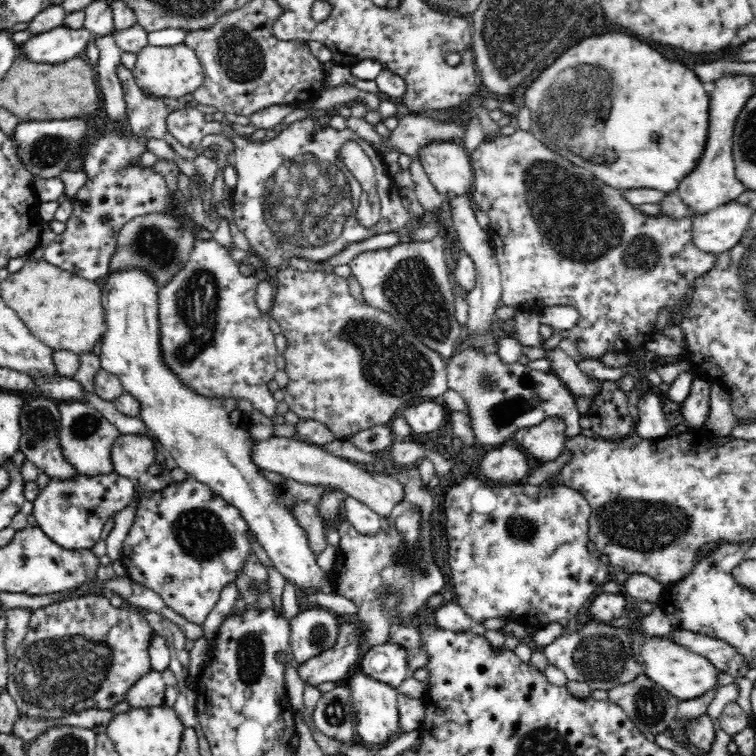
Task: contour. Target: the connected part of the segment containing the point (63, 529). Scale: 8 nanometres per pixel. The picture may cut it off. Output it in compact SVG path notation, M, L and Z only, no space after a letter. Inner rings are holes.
M114 471L98 476L79 474L76 479L52 479L48 483L33 502L33 516L37 526L48 538L69 550L92 549L100 541L108 519L131 503L137 486L136 481L120 476Z

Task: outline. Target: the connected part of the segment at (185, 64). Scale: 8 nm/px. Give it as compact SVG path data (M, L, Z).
M184 43L176 44L176 46L144 46L140 49L140 54L137 54L136 68L133 75L136 83L141 88L147 88L149 92L158 97L176 98L183 97L185 94L193 93L204 81L205 75L202 69L200 60L197 58L195 50L185 46Z

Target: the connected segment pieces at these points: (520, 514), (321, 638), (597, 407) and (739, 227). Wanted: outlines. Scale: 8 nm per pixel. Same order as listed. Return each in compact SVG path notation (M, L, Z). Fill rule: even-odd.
M468 475L460 483L456 484L446 492L446 529L448 533L448 549L450 553L449 564L451 568L452 584L454 584L454 594L459 606L475 621L484 623L487 619L506 619L514 621L528 627L536 627L536 630L550 626L550 624L559 624L564 628L576 630L582 624L579 623L579 615L582 608L590 602L590 598L598 595L596 591L603 586L608 578L608 567L599 561L598 553L592 553L588 550L589 542L589 519L591 516L591 507L584 499L583 494L564 486L554 488L541 486L532 486L532 484L522 483L521 485L501 484L490 488L479 476Z
M306 608L290 620L290 648L293 662L304 662L320 656L335 645L342 618L324 608Z
M602 381L599 393L591 400L589 415L595 436L605 439L623 439L634 433L635 421L628 411L628 395L618 387L616 381Z
M729 202L706 214L692 216L692 240L698 250L722 254L738 244L750 224L752 209Z

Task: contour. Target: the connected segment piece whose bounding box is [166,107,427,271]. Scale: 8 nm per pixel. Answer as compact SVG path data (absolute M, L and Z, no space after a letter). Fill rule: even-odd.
M192 107L178 109L166 118L168 131L186 148L203 151L202 140L209 134L220 136L224 142L228 142L222 149L224 156L235 156L235 169L237 172L237 183L232 189L231 203L232 214L235 225L244 233L250 241L251 253L256 254L271 271L279 269L288 264L290 258L299 256L306 260L325 261L332 258L338 252L342 252L346 246L353 242L362 242L372 238L375 234L399 231L409 221L418 221L419 226L426 223L427 217L418 217L407 213L401 202L399 187L393 177L388 173L384 162L384 156L366 140L363 140L349 128L336 130L332 126L316 126L316 120L310 114L303 114L291 118L288 125L272 140L265 139L264 142L253 142L248 131L239 131L236 116L232 113L218 111L214 114L214 120L207 122L205 114ZM346 142L356 142L366 155L373 161L376 169L376 184L379 196L383 202L380 220L371 227L362 226L356 218L356 211L360 200L359 180L350 172L350 169L339 157L339 150L344 148Z

